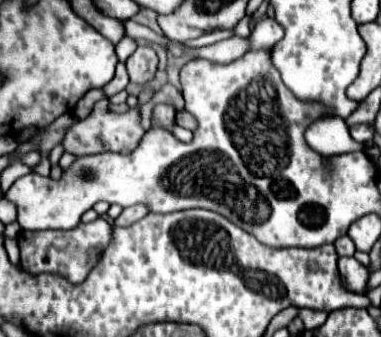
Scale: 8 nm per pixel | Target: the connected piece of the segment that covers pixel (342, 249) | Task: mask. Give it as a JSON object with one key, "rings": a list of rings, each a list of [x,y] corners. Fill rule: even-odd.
{"rings":[[[348,235],[338,237],[336,243],[334,243],[334,247],[336,247],[338,255],[354,255],[354,251],[356,251],[356,247],[354,247],[354,243],[352,243],[352,239]]]}

